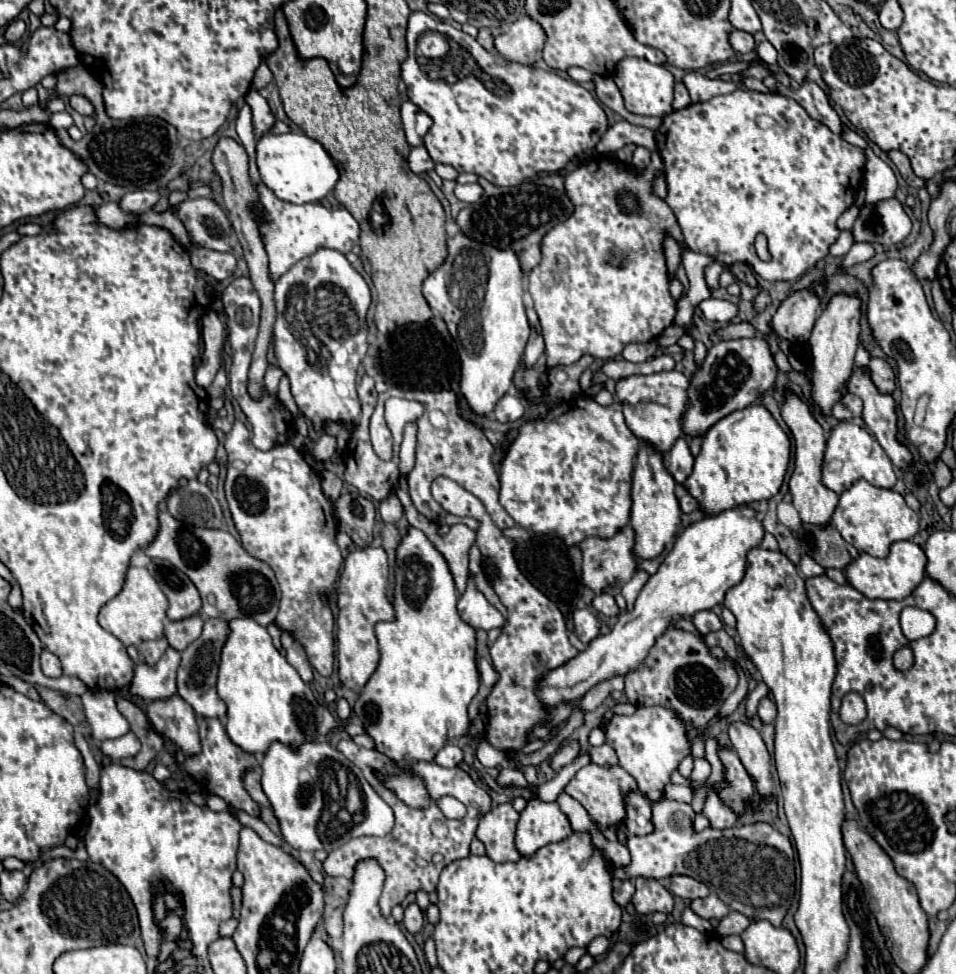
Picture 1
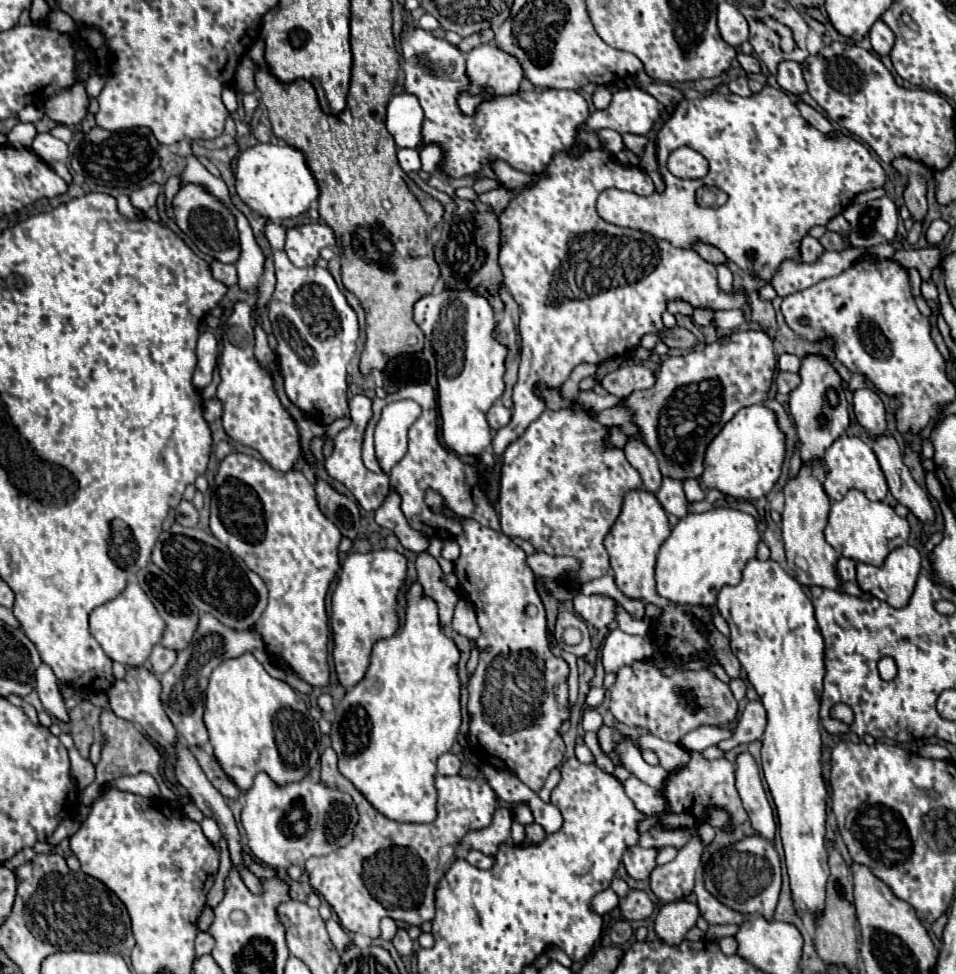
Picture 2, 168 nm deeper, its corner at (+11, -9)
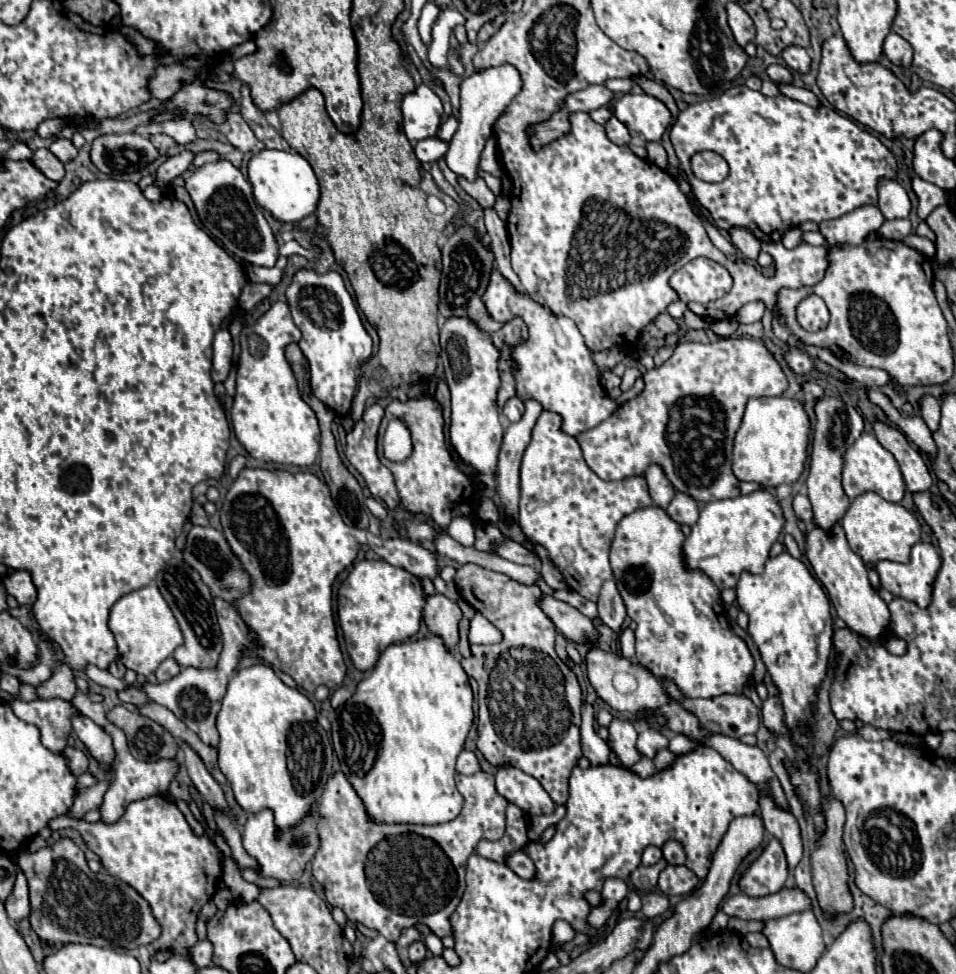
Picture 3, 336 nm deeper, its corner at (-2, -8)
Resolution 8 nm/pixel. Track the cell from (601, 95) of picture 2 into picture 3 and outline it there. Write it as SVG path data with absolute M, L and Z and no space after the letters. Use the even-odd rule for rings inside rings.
M610 117L610 121L604 125L604 129L606 129L606 135L612 143L616 143L616 145L628 145L630 143L628 129L616 117Z

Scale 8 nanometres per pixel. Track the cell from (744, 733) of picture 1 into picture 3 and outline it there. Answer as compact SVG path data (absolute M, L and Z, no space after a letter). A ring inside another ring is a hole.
M760 799L760 815L766 831L770 831L782 843L788 859L788 869L792 871L802 859L802 839L794 815L790 811L776 811L768 799Z

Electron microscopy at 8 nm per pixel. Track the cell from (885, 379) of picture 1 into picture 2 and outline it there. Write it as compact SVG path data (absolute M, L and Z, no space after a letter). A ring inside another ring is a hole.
M861 388L853 392L855 416L861 426L865 426L871 436L879 436L885 432L885 406L879 394L871 388Z

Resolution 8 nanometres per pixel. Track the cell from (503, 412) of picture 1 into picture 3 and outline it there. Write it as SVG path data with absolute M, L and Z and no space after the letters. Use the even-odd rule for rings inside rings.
M518 397L508 399L506 405L504 405L504 409L502 409L502 413L504 413L504 417L506 417L508 421L518 421L518 419L522 417L522 413L524 413L524 403L522 403L522 399L518 399Z

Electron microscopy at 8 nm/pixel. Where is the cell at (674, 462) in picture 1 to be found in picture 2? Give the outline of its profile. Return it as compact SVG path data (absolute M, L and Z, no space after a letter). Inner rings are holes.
M665 476L655 496L667 514L675 514L677 518L683 518L687 514L687 498L683 492L683 484L679 480Z

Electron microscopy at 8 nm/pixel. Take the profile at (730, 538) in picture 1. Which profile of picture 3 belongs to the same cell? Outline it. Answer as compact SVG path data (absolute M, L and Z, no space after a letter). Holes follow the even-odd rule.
M768 489L706 503L700 509L700 519L692 525L690 537L684 541L684 561L690 569L704 571L720 591L736 587L742 571L760 573L764 569L768 551L782 527L782 507Z

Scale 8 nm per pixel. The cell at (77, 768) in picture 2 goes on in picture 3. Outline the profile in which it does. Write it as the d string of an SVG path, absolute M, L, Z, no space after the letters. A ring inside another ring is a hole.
M66 747L66 761L68 761L70 773L76 775L76 777L82 775L82 773L88 769L88 759L86 759L86 753L84 753L84 751Z

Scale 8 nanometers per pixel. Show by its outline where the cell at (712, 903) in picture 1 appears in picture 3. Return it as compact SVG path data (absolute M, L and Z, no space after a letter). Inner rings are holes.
M786 885L778 893L764 895L764 897L750 897L746 893L732 895L722 907L722 911L730 917L756 919L756 921L778 919L806 909L812 909L810 897L802 889L786 887Z

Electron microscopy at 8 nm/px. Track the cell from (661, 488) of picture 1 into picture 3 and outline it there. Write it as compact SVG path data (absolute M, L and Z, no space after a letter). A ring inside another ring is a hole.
M656 505L644 507L626 515L618 527L610 547L610 565L624 599L628 617L636 621L636 661L644 663L656 677L672 681L684 697L718 697L726 693L742 693L754 671L754 657L742 637L732 633L724 607L720 603L720 589L702 571L690 571L684 563L684 533L680 525L668 519L668 513Z

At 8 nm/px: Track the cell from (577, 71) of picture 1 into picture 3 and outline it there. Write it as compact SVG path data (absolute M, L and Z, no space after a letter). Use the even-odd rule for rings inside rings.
M631 78L610 79L605 82L605 86L614 93L628 93L631 91L633 85L634 82Z

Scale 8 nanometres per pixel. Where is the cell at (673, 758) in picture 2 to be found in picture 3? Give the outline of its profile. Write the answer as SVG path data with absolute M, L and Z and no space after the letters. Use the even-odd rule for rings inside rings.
M646 727L640 731L636 749L640 751L642 757L654 759L654 753L658 753L660 749L666 749L666 747L668 747L668 739L660 731L656 731L656 727Z

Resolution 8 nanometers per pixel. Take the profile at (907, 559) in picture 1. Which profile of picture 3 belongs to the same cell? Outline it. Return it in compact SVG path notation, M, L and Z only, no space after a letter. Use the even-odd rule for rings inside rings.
M916 543L912 547L910 563L880 561L876 571L886 591L896 597L914 601L918 607L928 607L932 601L934 579L940 571L940 553L930 543Z

